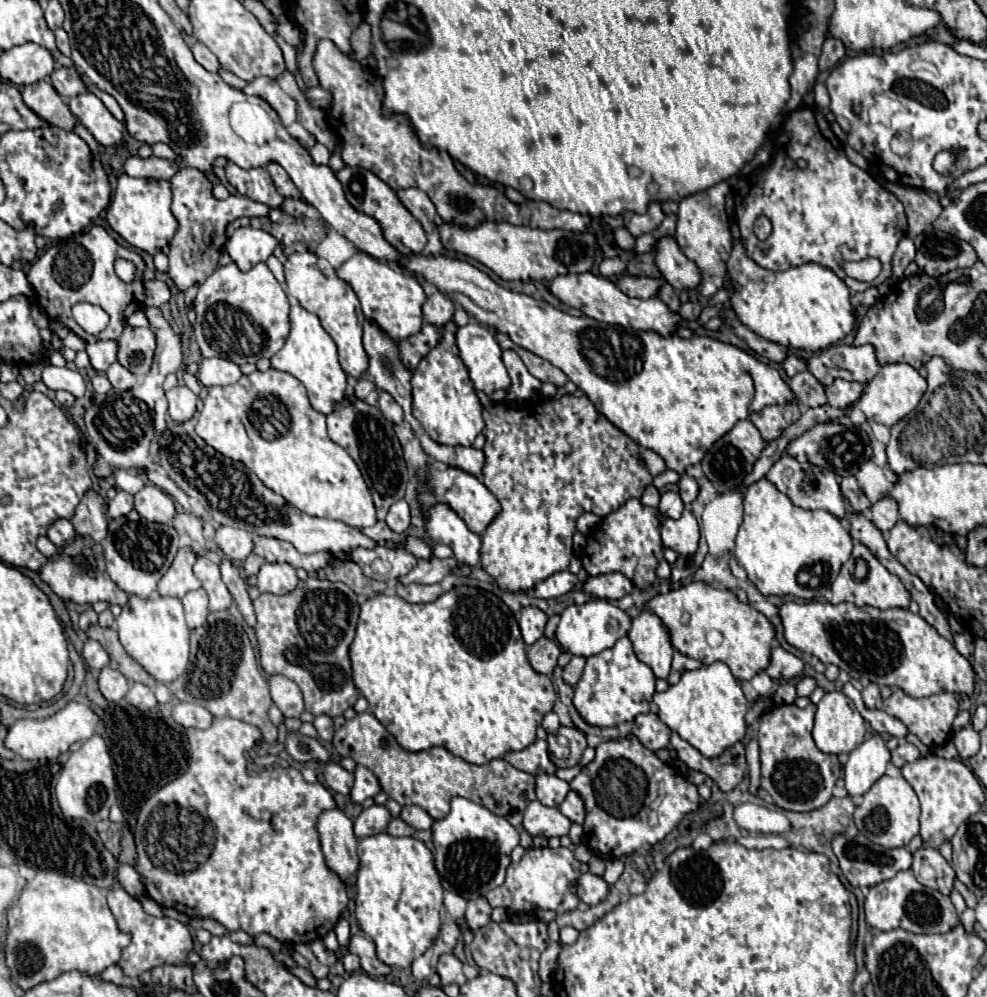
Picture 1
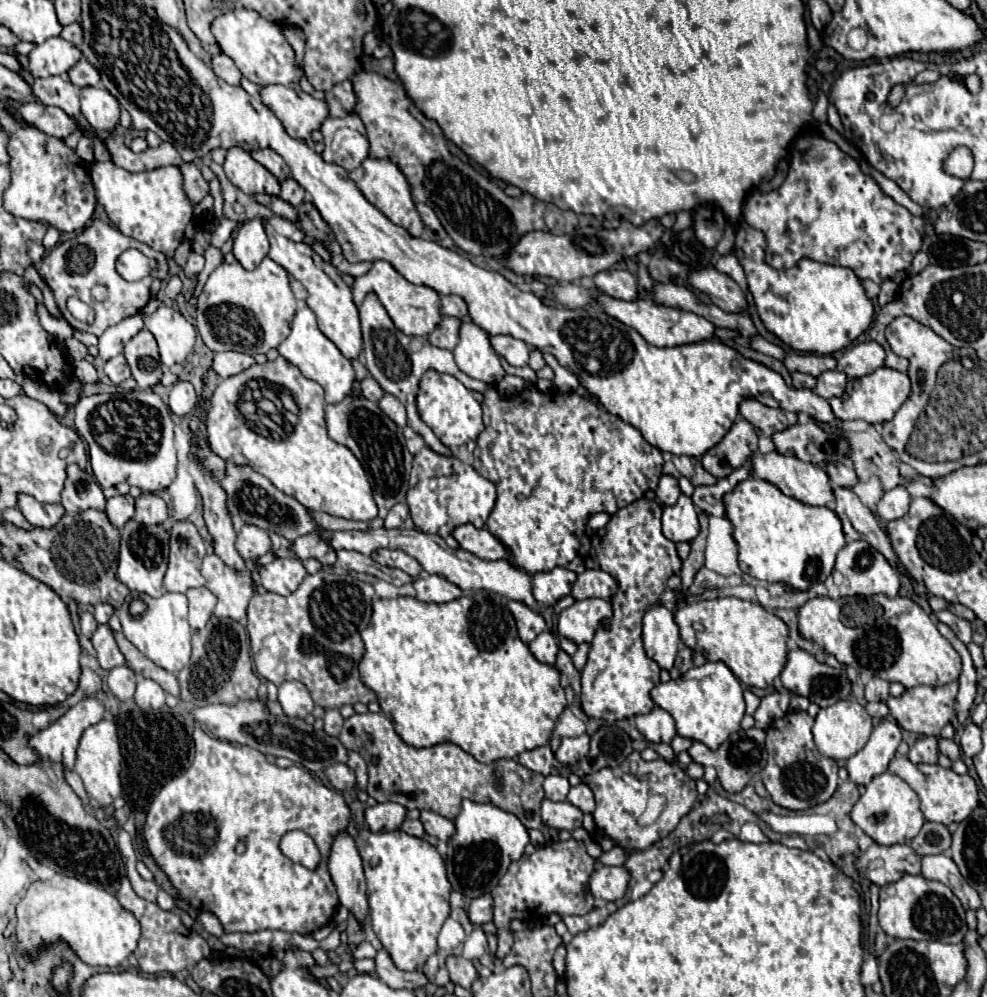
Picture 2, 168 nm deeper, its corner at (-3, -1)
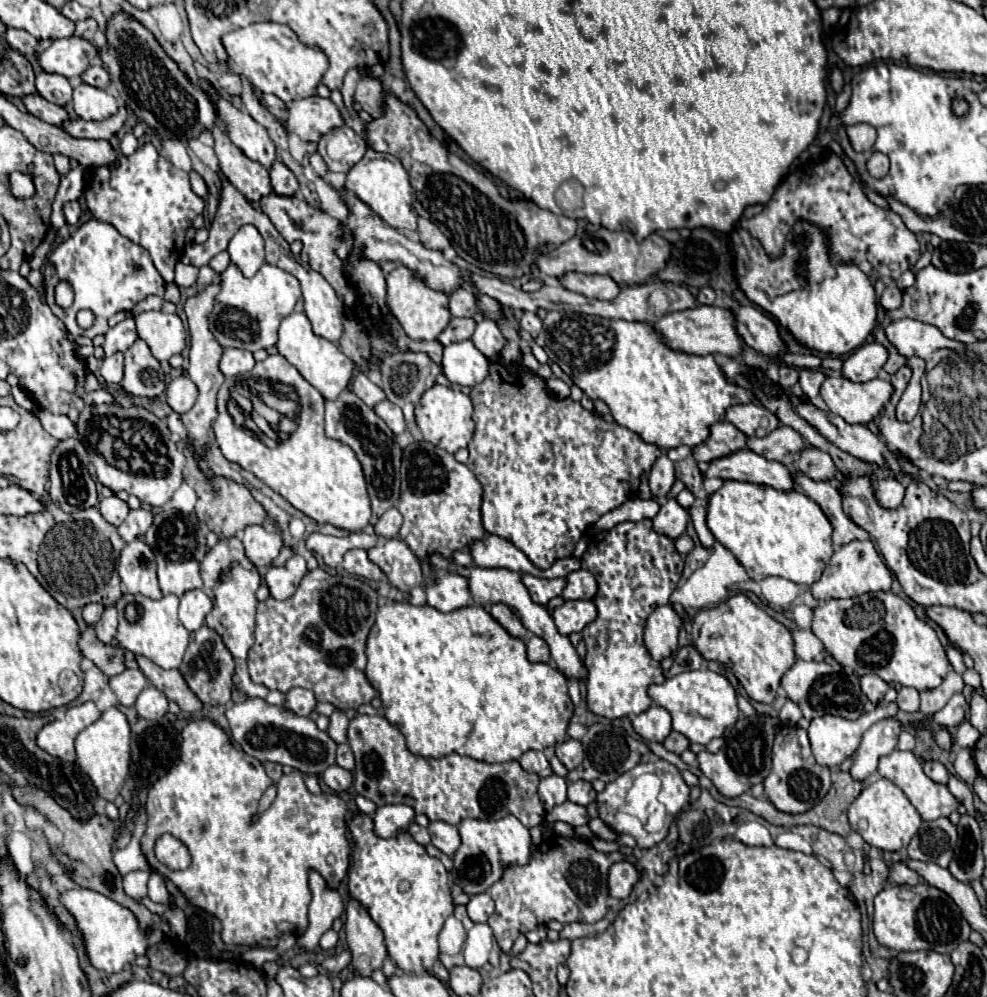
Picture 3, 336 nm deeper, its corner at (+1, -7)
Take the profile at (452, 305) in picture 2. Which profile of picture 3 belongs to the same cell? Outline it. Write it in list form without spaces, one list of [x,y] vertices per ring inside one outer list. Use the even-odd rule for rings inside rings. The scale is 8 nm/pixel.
[[[458,288],[450,294],[452,316],[474,316],[478,312],[478,298],[468,288]]]

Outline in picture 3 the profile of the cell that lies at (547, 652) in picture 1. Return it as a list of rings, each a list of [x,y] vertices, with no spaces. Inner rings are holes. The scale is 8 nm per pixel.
[[[532,636],[526,646],[528,646],[528,658],[530,658],[530,662],[548,662],[550,660],[548,644],[542,638]]]

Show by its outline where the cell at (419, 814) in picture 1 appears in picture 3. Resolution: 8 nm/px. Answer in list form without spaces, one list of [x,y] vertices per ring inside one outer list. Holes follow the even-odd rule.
[[[430,822],[428,830],[430,830],[430,836],[432,836],[432,844],[442,854],[446,854],[448,858],[452,858],[454,852],[456,852],[456,848],[460,848],[458,828],[452,826],[452,824],[448,824],[448,822]]]

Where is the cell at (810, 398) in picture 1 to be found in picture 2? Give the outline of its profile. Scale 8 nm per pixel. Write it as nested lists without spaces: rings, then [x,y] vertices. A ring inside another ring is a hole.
[[[794,372],[794,374],[792,374],[792,382],[794,382],[794,388],[810,388],[810,390],[816,388],[816,378],[810,376],[810,374]]]

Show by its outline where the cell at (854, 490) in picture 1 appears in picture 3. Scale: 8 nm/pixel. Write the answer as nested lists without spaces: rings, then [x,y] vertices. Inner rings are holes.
[[[804,448],[804,452],[800,452],[798,468],[812,480],[832,480],[836,476],[832,458],[820,448]]]

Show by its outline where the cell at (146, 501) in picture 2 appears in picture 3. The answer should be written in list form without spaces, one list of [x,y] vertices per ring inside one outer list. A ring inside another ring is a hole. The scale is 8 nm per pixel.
[[[144,508],[130,510],[128,518],[118,526],[118,534],[124,542],[134,540],[136,536],[144,536],[144,532],[152,526],[152,520],[154,520],[154,516]]]

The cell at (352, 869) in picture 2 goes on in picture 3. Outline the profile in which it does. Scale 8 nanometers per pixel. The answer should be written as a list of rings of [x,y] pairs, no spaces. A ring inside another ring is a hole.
[[[350,900],[346,906],[346,940],[352,952],[352,966],[360,976],[372,976],[374,970],[380,970],[388,958],[384,934],[376,922],[368,916],[366,908],[356,900]]]

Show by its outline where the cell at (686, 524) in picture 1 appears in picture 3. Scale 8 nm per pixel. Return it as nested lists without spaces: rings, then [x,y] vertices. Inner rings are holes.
[[[666,500],[660,506],[660,512],[652,518],[652,524],[658,534],[664,534],[668,538],[678,538],[686,532],[688,512],[676,500]]]

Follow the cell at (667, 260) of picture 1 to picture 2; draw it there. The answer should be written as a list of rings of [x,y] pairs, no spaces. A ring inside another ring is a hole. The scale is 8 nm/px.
[[[704,266],[704,270],[692,270],[688,274],[688,284],[694,290],[704,292],[716,306],[726,312],[740,312],[746,308],[746,298],[740,286],[724,272],[714,266]]]

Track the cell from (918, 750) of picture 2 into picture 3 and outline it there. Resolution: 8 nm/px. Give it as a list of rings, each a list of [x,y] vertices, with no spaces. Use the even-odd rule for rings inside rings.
[[[926,760],[924,762],[924,772],[928,778],[932,778],[938,784],[946,784],[950,778],[950,772],[944,768],[944,764],[936,762],[936,760]]]

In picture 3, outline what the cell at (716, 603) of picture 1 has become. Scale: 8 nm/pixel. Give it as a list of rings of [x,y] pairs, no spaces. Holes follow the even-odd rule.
[[[736,594],[718,606],[704,608],[692,622],[694,646],[706,660],[716,660],[732,670],[746,694],[762,704],[772,704],[780,678],[796,662],[792,632],[768,616],[746,594]]]

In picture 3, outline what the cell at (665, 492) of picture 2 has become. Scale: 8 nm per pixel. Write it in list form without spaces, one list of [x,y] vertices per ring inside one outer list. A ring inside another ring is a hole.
[[[662,454],[656,464],[652,464],[652,470],[650,470],[650,490],[654,494],[656,500],[664,500],[666,494],[670,492],[672,484],[674,484],[674,464],[672,460]]]

